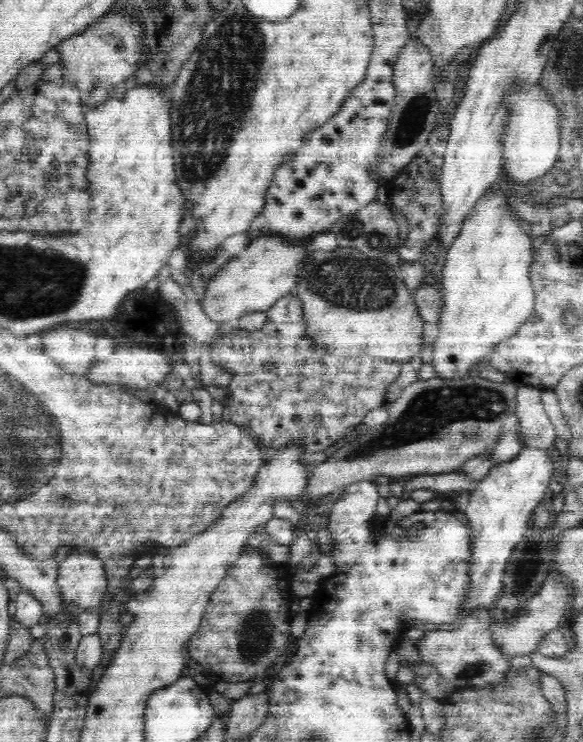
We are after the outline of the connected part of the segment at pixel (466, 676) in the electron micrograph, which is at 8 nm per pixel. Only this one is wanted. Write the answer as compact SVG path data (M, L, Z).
M478 607L458 624L458 629L425 631L423 638L416 642L423 660L430 663L442 678L459 690L491 687L498 684L513 668L510 667L510 657L502 654L495 645L489 629L491 618L488 612L486 607Z

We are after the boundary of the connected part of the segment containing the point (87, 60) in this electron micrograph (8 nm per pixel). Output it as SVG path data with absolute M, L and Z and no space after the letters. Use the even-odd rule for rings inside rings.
M117 10L114 14L106 14L98 22L90 24L88 30L84 30L82 34L74 34L56 46L61 55L58 61L63 69L61 80L80 89L80 103L84 110L88 106L94 108L102 104L114 96L111 89L136 76L145 59L142 52L146 52L146 47L142 51L140 45L142 21L138 20L141 19L133 18L130 14L120 14L120 10Z

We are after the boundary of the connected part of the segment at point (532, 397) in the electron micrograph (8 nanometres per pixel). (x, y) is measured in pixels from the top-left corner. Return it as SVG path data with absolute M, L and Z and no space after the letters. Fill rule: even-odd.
M520 386L517 392L517 409L520 437L527 448L547 450L557 439L556 431L546 415L540 395L542 388L535 386Z

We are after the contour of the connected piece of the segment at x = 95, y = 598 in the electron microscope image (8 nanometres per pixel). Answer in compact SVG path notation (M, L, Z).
M88 550L82 552L74 551L59 563L59 573L56 582L59 591L65 602L72 602L78 606L80 611L99 607L104 594L106 594L106 575L104 571L104 562L100 561L94 553Z

